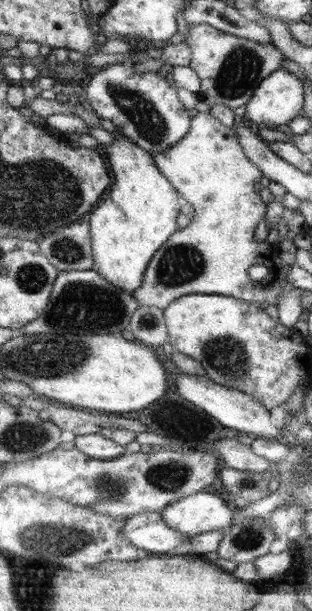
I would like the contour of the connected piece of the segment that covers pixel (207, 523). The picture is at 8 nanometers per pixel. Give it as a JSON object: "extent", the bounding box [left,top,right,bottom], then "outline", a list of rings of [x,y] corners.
{"extent":[163,491,237,537],"outline":[[[205,491],[179,500],[163,511],[167,526],[195,537],[231,528],[235,516],[237,510],[231,510],[223,497]]]}

